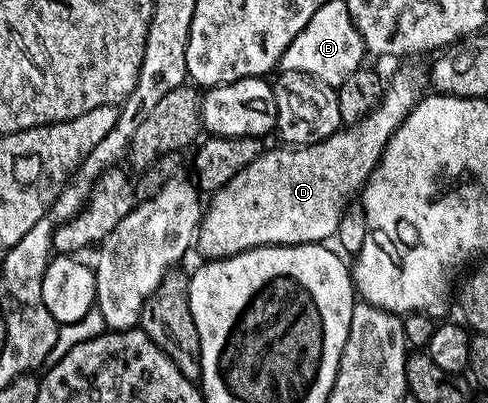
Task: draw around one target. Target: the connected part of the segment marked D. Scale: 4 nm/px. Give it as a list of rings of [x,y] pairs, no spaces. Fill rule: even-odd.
[[[401,65],[394,71],[390,81],[388,78],[381,102],[357,124],[333,133],[326,141],[314,145],[280,147],[270,153],[269,150],[262,152],[255,163],[247,163],[247,167],[243,167],[235,179],[216,190],[210,196],[213,197],[210,201],[208,198],[207,208],[197,227],[196,252],[201,252],[205,259],[220,259],[234,257],[248,249],[258,249],[261,245],[316,245],[328,242],[337,232],[343,211],[356,198],[353,196],[366,188],[370,175],[385,156],[387,143],[426,92],[425,85],[427,89],[426,70],[424,73],[417,65]]]

